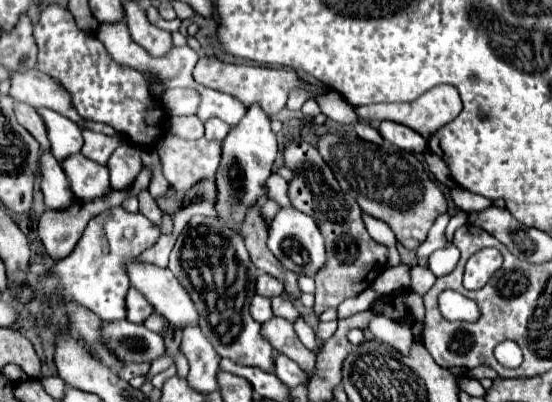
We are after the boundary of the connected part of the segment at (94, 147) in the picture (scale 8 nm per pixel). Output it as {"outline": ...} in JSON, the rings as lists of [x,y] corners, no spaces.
{"outline":[[[83,131],[83,139],[85,139],[85,145],[83,145],[83,149],[81,149],[81,153],[87,157],[87,159],[91,159],[91,161],[95,161],[95,163],[99,163],[99,165],[105,165],[107,163],[107,159],[111,157],[111,153],[123,143],[123,141],[127,141],[123,135],[111,135],[111,137],[107,137],[107,135],[99,135],[99,133],[93,133],[93,131]]]}

